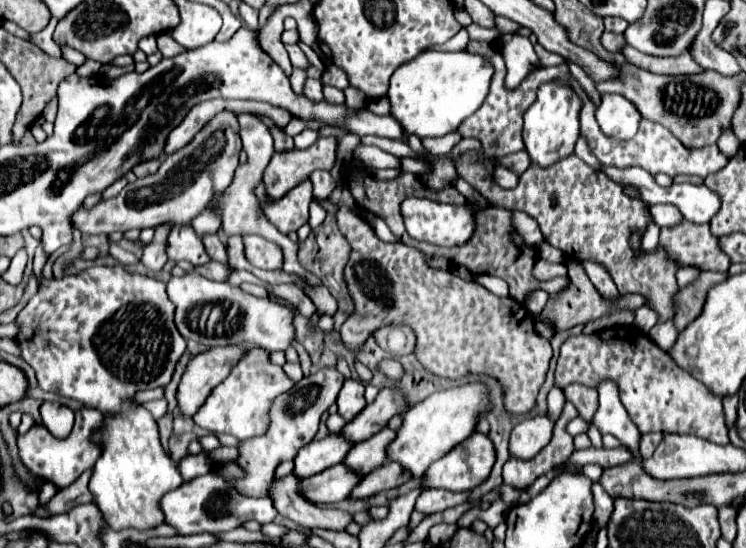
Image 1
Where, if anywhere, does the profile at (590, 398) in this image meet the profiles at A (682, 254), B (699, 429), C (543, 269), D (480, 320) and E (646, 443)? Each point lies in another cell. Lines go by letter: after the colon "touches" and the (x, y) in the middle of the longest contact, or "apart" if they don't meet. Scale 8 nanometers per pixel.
A: apart
B: touches (580, 384)
C: apart
D: apart
E: apart

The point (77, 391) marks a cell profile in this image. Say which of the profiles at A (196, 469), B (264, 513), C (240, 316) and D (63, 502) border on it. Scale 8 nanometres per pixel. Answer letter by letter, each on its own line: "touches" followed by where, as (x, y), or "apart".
A: touches (179, 472)
B: touches (161, 498)
C: touches (174, 312)
D: touches (89, 488)

